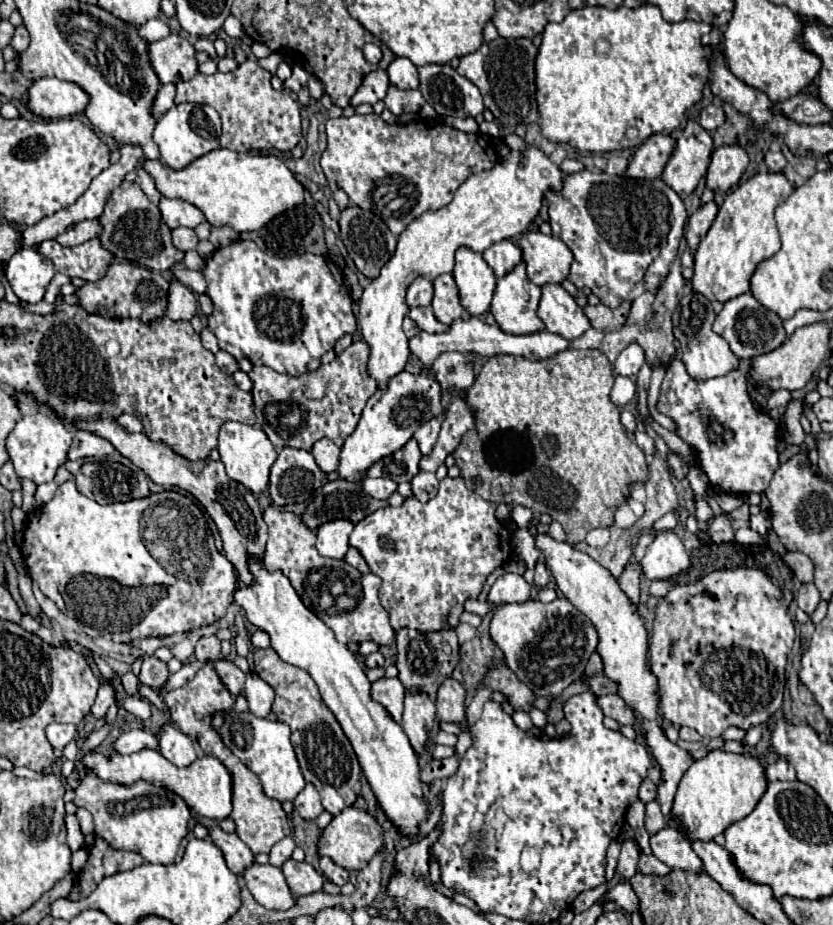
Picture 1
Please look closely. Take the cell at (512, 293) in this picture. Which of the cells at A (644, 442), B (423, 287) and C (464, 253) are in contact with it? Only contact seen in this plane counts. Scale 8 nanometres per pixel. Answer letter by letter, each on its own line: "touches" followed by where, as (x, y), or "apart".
A: apart
B: apart
C: touches (492, 294)

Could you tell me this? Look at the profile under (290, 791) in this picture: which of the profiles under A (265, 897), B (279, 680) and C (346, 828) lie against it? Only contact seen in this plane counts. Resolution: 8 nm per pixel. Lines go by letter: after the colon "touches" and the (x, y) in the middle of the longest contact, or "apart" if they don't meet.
A: apart
B: touches (292, 746)
C: apart

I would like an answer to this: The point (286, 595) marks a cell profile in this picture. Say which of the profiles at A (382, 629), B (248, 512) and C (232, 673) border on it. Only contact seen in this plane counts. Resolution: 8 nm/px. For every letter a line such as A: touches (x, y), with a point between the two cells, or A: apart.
A: touches (302, 601)
B: touches (249, 571)
C: apart

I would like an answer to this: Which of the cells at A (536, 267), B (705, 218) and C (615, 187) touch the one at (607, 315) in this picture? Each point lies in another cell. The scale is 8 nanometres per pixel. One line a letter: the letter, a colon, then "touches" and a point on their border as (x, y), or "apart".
A: apart
B: apart
C: touches (618, 306)

